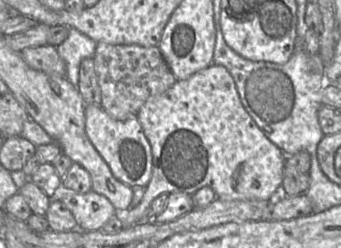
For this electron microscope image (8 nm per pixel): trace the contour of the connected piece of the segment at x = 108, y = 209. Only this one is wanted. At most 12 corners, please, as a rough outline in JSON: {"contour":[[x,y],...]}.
{"contour":[[61,190],[61,201],[83,232],[101,231],[120,215],[112,203],[94,191]]}

